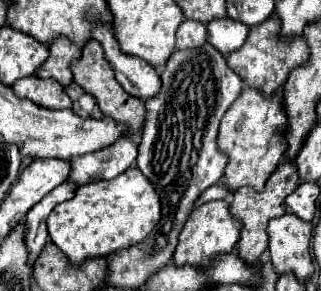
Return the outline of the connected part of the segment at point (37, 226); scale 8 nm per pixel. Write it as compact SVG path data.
M63 182L61 186L51 190L39 204L35 204L33 210L25 216L25 246L29 250L29 268L33 268L35 260L39 258L39 252L49 242L49 232L47 232L47 224L45 224L47 216L59 202L69 200L73 194L75 194L73 184Z

